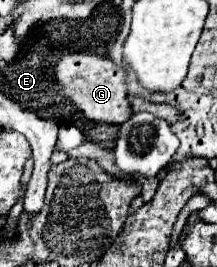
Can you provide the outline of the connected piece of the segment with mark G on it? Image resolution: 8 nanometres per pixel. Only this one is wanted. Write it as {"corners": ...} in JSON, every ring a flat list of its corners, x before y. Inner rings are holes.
{"corners":[[67,52,63,54,55,68,55,80,61,86,61,92,73,106,93,122,105,124,123,124,131,116,131,104,125,94,125,70,113,64,105,56,89,54,89,52]]}

